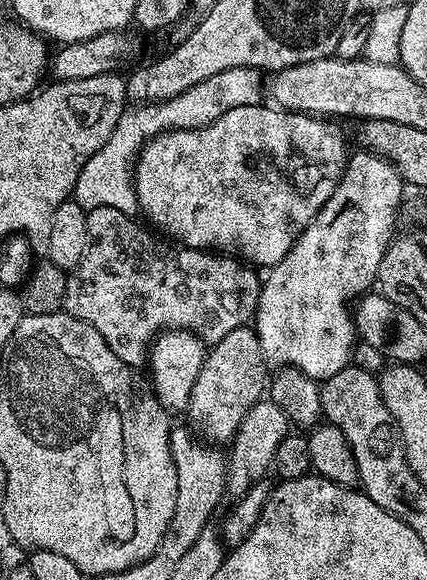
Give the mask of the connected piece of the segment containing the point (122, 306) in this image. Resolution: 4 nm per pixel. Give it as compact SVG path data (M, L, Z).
M102 207L87 212L87 248L78 267L68 274L63 302L63 311L93 325L121 361L130 367L142 368L142 363L144 366L148 362L155 336L162 335L164 331L188 331L210 345L233 333L233 329L248 326L254 320L261 286L260 272L254 266L236 259L234 255L184 249L179 245L166 247L162 238L154 239L142 222L135 221L132 216L121 213L121 209Z

